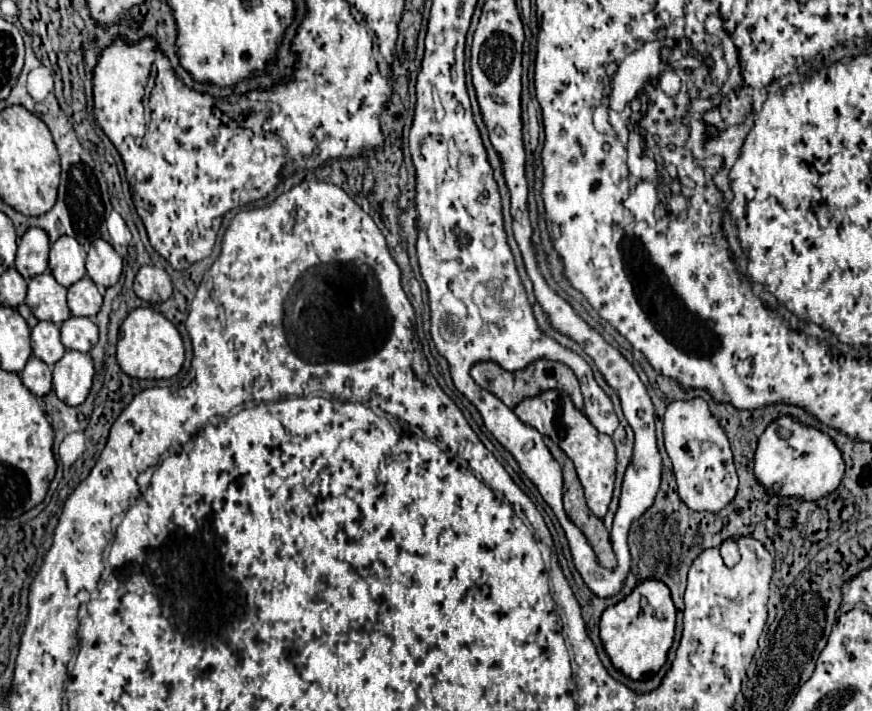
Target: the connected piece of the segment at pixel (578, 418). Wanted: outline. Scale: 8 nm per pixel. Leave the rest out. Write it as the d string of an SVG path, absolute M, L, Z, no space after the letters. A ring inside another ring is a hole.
M543 390L537 396L529 396L523 398L515 410L513 410L525 424L537 428L541 434L549 436L551 440L555 440L561 450L565 450L565 454L573 460L577 476L583 484L585 490L585 498L587 498L587 506L593 510L593 514L597 514L597 518L603 518L607 512L607 506L611 502L611 494L613 494L613 482L615 482L615 446L611 436L599 432L589 420L587 416L575 408L575 404L571 402L569 394L563 390Z

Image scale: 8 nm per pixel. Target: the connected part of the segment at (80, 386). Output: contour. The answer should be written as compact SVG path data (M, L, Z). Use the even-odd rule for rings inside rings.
M67 350L63 358L53 364L53 390L63 402L77 406L87 398L93 374L93 360L87 354Z

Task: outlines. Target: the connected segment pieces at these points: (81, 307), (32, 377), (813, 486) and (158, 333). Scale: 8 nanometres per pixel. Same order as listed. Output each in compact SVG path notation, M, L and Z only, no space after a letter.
M81 278L79 282L69 286L67 304L69 304L73 316L93 318L103 304L103 296L99 294L99 290L91 278Z
M35 356L27 360L19 376L35 396L45 396L51 390L51 366L47 366L43 360Z
M779 416L773 420L755 452L755 474L763 486L781 486L781 496L797 496L805 500L817 500L833 494L843 478L845 462L835 442L821 430L809 428L793 416Z
M151 308L133 310L119 330L117 342L117 362L127 376L141 380L163 380L175 376L185 360L183 340L177 328L161 314Z

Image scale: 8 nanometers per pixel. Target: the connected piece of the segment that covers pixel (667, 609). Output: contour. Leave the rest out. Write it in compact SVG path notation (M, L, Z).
M659 580L639 582L629 596L601 614L601 640L615 668L625 676L639 680L649 672L655 674L667 660L675 630L675 604L669 588Z

